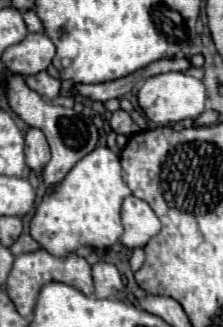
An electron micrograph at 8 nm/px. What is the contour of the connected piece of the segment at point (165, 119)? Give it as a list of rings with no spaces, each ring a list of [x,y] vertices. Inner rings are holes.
[[[165,72],[165,74],[151,76],[143,82],[143,86],[137,94],[137,102],[139,102],[141,110],[157,126],[167,126],[173,122],[197,118],[205,108],[205,100],[207,100],[207,92],[205,92],[203,82],[185,72]]]

